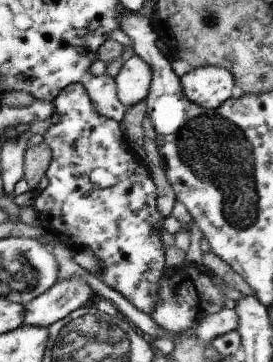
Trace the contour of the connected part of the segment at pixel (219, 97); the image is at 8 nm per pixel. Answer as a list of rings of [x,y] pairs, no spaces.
[[[200,66],[179,77],[183,94],[205,110],[220,107],[232,98],[235,77],[220,66]]]

